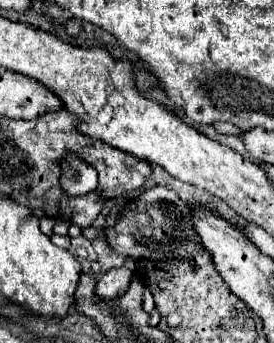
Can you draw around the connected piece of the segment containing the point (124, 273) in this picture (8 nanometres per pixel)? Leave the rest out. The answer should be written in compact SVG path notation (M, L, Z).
M126 266L108 270L96 284L96 296L100 300L112 300L122 296L128 290L128 284L132 280L132 270Z

